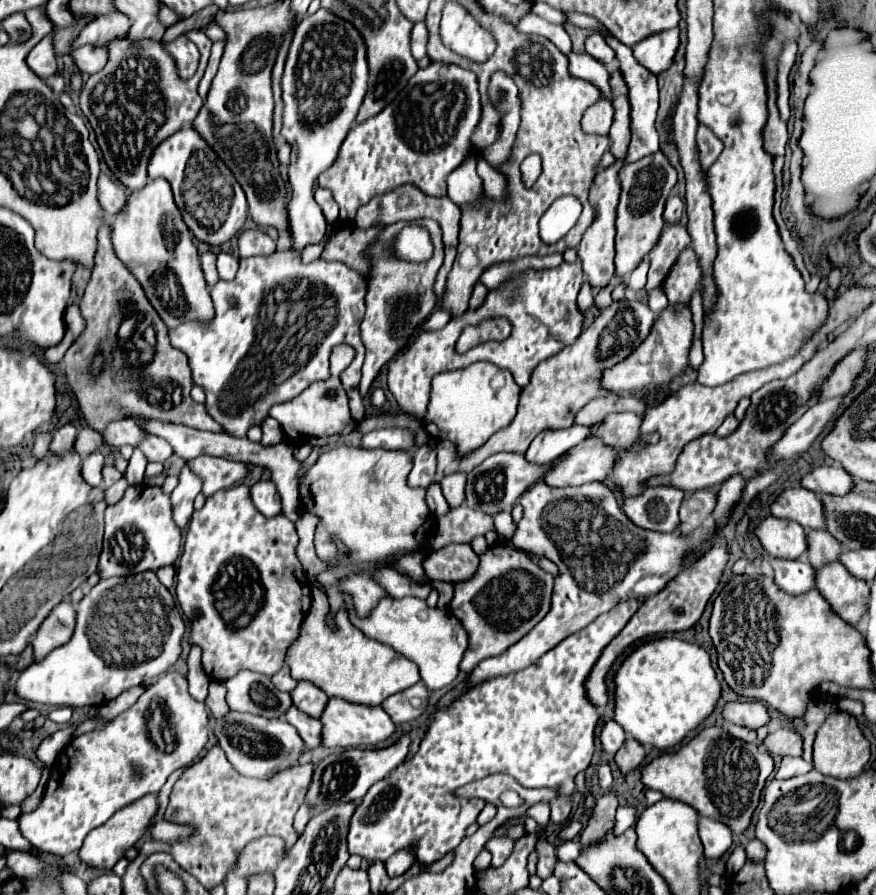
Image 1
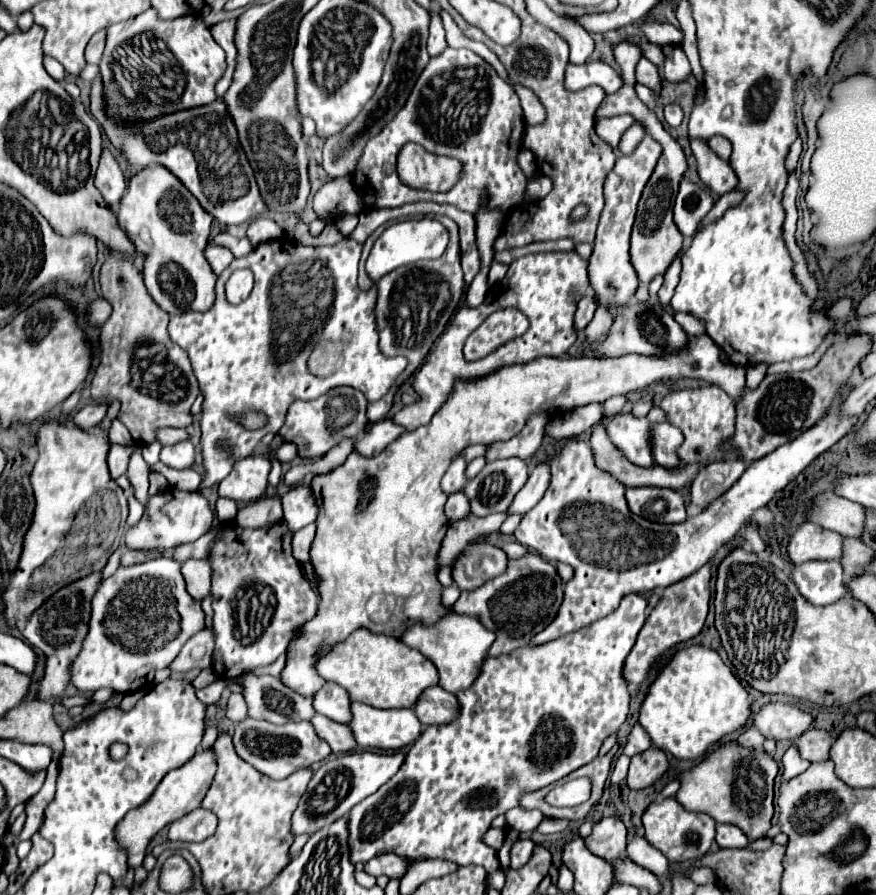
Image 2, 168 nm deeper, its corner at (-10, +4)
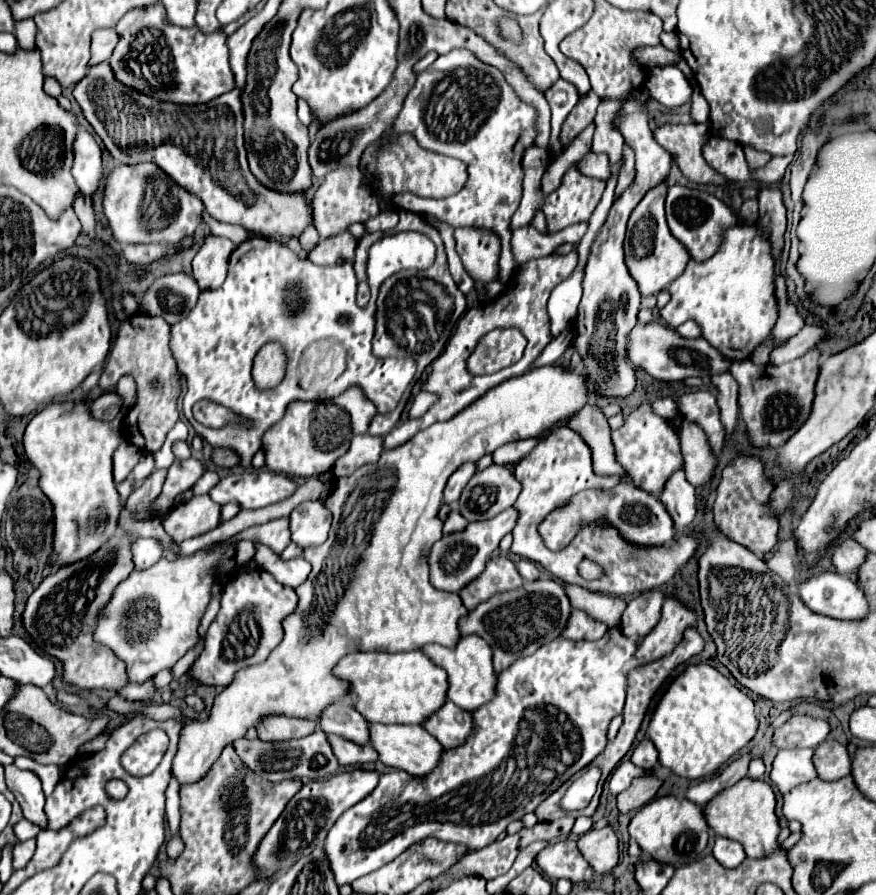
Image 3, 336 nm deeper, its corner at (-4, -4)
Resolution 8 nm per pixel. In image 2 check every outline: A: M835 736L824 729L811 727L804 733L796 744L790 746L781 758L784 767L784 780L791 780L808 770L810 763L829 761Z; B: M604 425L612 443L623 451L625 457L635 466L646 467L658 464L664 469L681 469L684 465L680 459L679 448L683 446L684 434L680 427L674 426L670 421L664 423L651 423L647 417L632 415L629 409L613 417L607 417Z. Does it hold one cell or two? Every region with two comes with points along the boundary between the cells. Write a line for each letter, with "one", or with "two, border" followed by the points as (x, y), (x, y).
A: two, border (796, 743), (799, 753), (811, 762)
B: two, border (653, 423), (651, 426), (653, 432), (652, 455), (655, 463)

